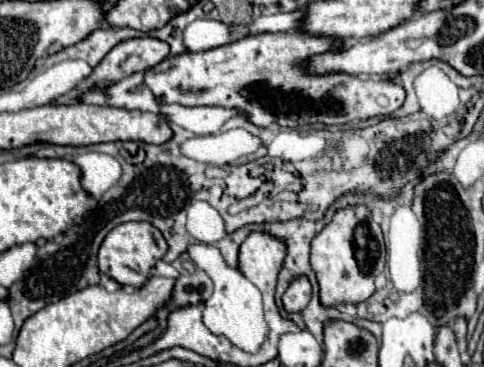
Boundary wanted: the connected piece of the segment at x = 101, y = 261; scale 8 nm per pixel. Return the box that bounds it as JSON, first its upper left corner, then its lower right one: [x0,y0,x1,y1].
[98,222,168,288]

